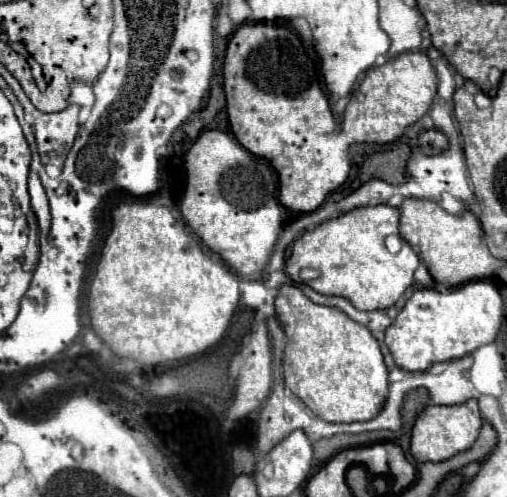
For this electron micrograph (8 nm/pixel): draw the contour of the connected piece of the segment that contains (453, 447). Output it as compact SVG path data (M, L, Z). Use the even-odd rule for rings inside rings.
M467 400L457 406L427 406L415 420L411 432L411 456L415 462L441 462L473 446L481 428L477 400Z

